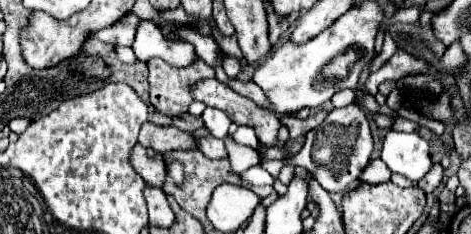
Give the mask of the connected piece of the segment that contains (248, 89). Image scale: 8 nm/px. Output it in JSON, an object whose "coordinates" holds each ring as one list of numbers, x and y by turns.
{"coordinates":[[235,77,235,79,229,79,227,85,229,85,235,93,239,93,239,95,243,95,243,97,249,97,251,101,255,101,259,107,267,107,267,105,269,105,265,93,263,93,253,81,239,81,239,79]]}

